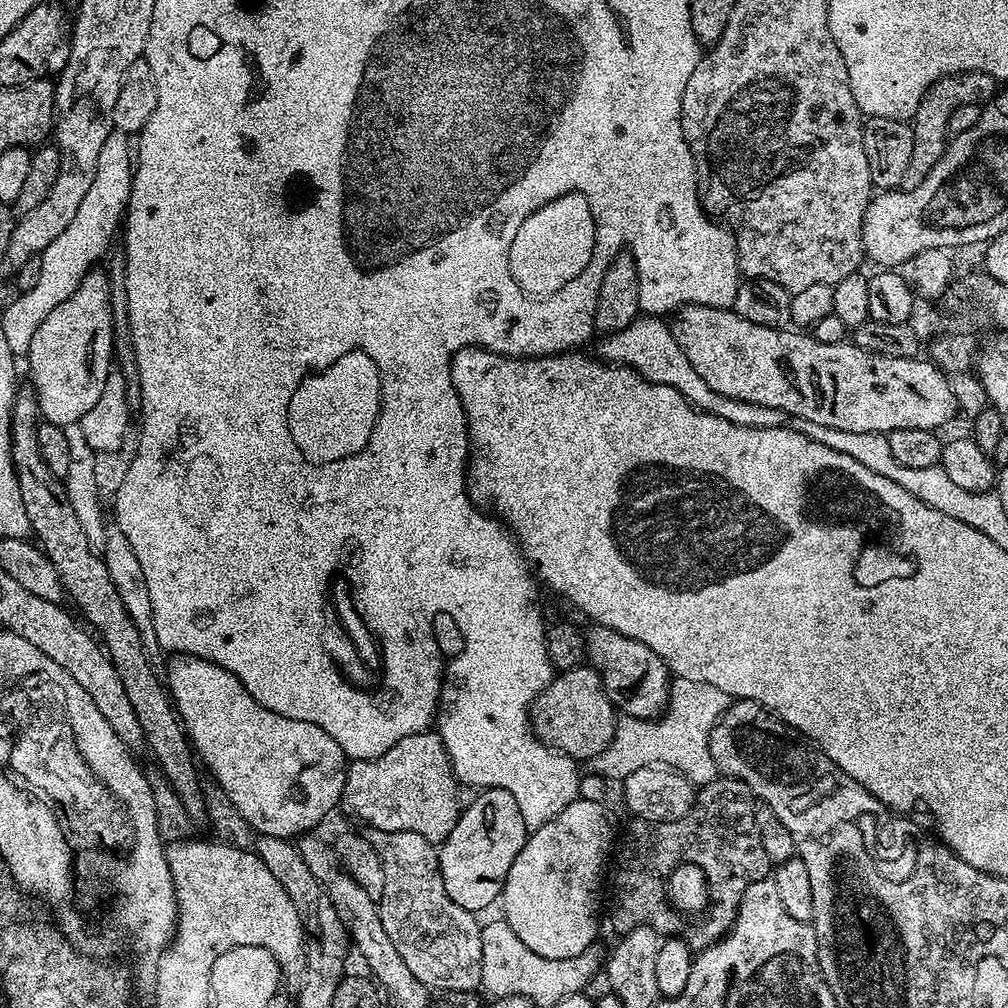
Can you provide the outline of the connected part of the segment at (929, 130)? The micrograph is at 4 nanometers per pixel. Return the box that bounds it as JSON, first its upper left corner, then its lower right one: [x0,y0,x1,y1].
[900,72,998,192]

